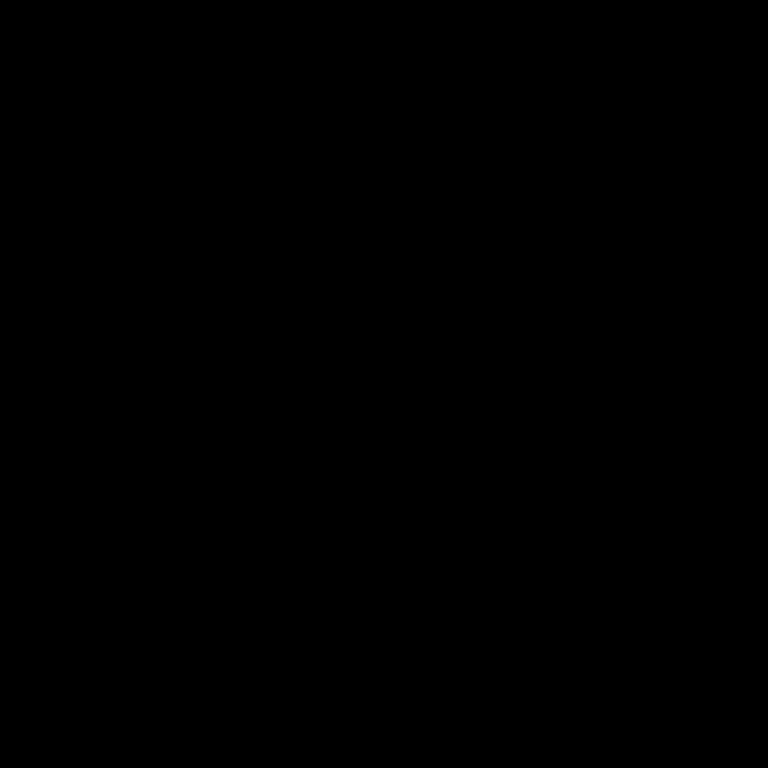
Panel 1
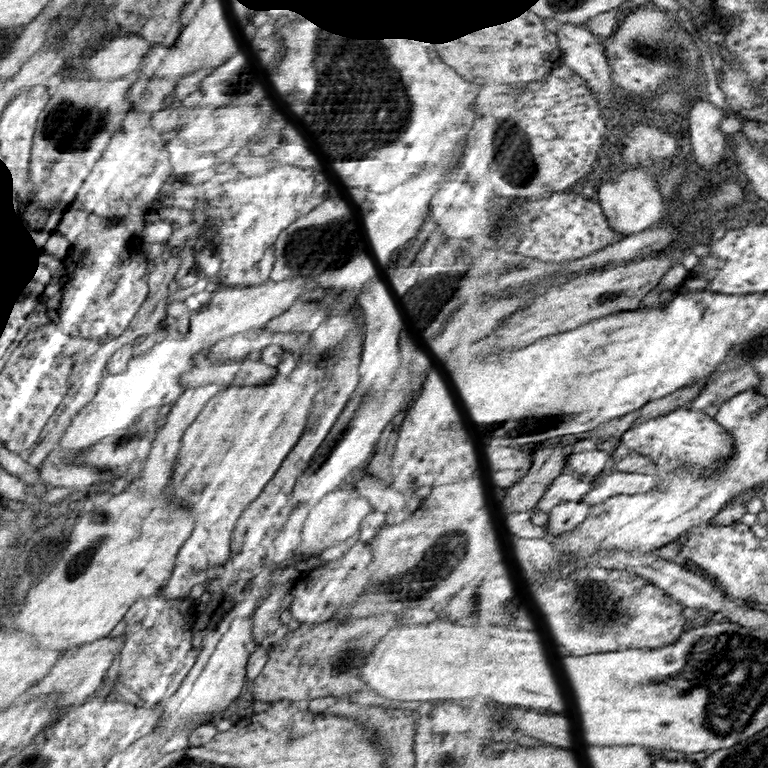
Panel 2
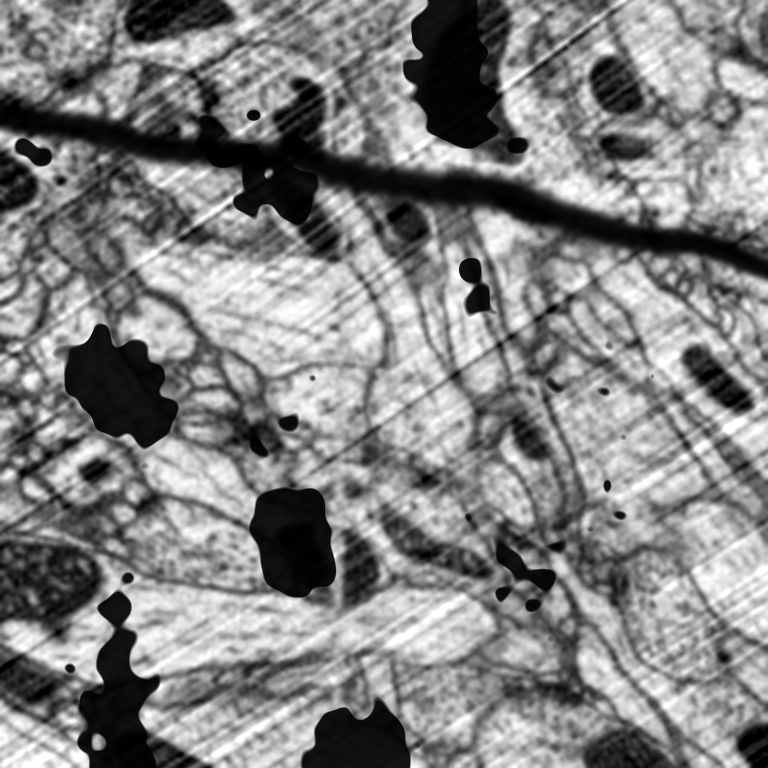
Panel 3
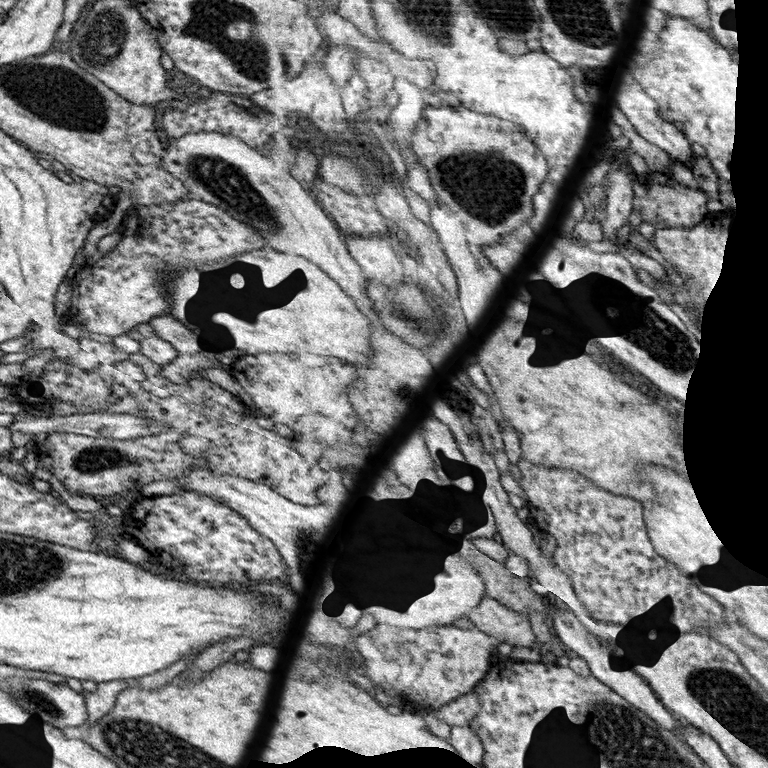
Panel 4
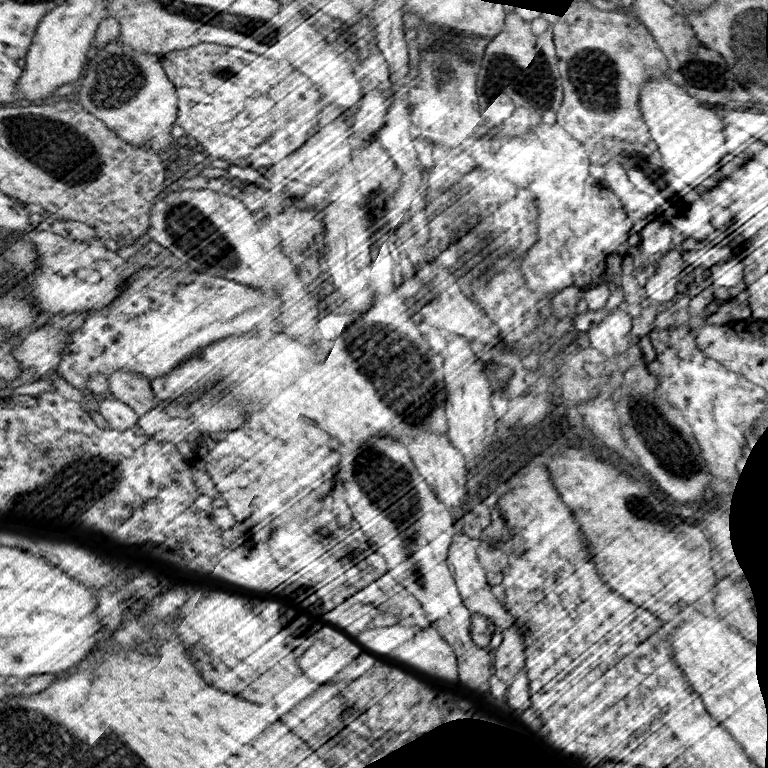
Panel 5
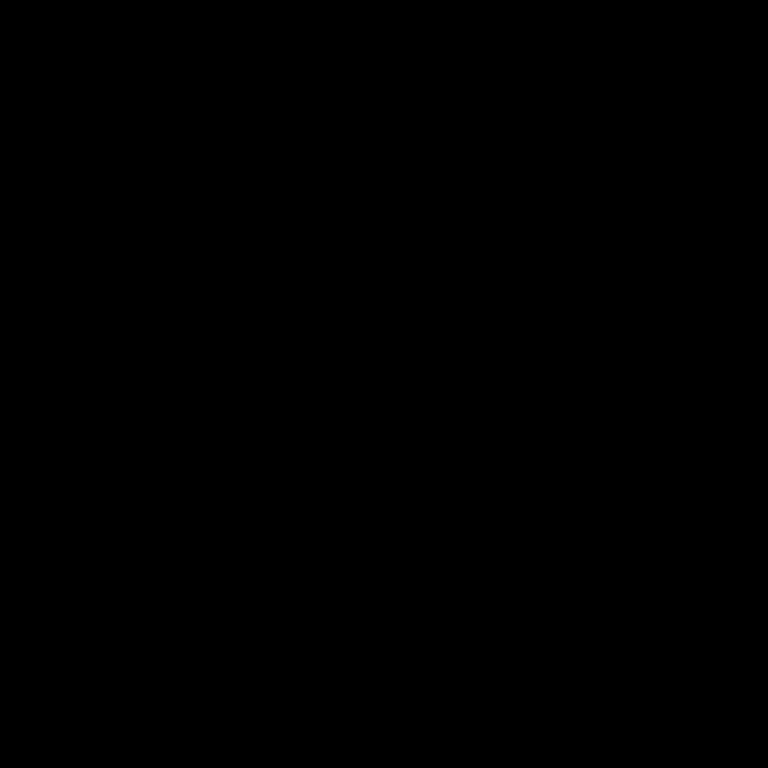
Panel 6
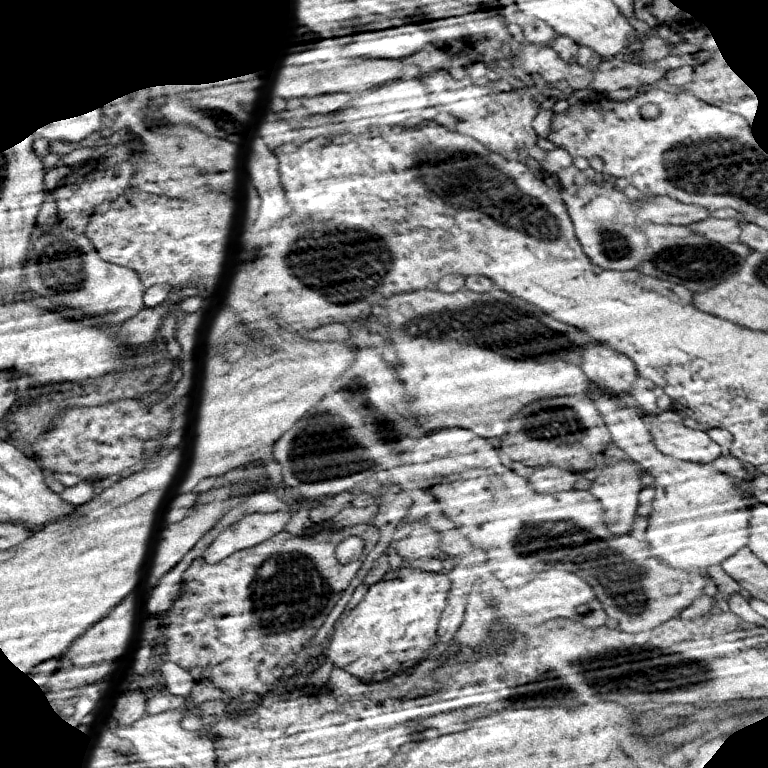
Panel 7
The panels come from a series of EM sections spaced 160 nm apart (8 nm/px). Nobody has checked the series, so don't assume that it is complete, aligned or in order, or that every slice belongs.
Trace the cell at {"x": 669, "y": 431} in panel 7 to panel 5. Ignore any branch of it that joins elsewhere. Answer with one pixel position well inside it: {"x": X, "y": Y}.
{"x": 464, "y": 555}

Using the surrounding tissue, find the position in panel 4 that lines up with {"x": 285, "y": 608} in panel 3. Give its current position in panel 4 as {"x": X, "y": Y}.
{"x": 285, "y": 600}

